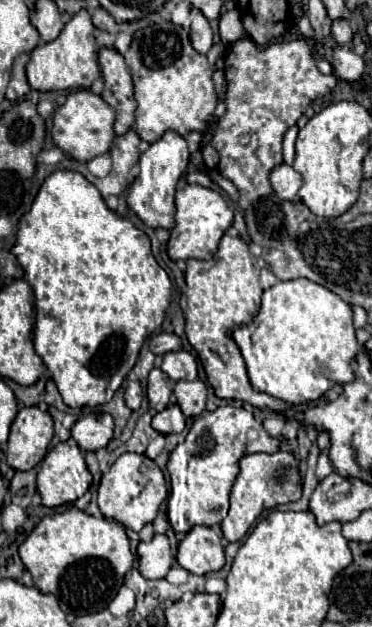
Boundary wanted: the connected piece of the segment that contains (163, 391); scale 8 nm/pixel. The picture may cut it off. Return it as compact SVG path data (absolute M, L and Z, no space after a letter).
M153 369L149 373L149 385L147 385L149 407L155 411L163 411L171 403L171 393L173 393L173 381L161 369Z

